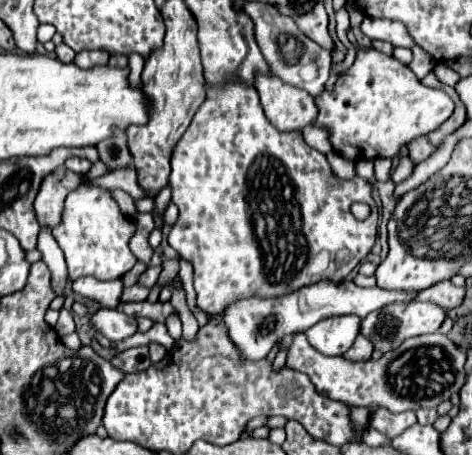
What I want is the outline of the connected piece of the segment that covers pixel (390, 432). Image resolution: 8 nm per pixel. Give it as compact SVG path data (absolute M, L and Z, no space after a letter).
M378 408L370 416L370 426L374 426L378 432L386 434L388 438L400 436L406 428L416 424L416 414L414 412L402 412L402 414L392 414L384 408Z

